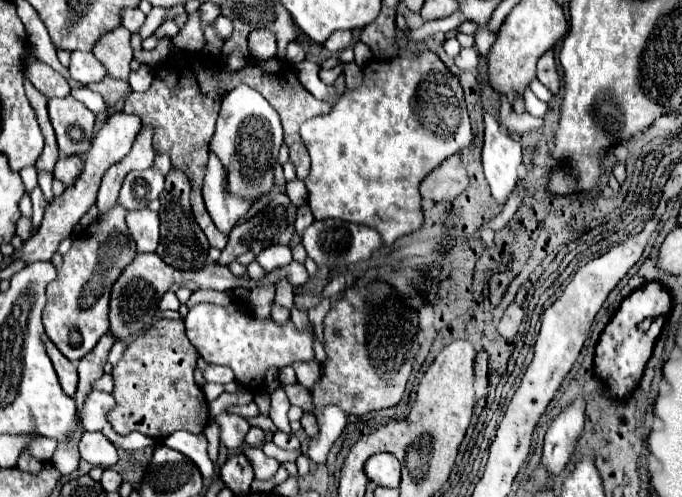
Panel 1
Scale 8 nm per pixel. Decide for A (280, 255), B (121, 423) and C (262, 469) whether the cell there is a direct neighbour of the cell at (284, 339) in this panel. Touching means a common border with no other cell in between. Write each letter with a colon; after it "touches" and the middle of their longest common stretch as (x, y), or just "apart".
A: apart
B: touches (189, 339)
C: apart

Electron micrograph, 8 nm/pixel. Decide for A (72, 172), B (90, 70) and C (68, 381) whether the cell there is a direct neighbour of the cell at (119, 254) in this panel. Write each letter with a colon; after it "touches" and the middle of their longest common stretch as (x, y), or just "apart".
A: apart
B: apart
C: touches (58, 349)

